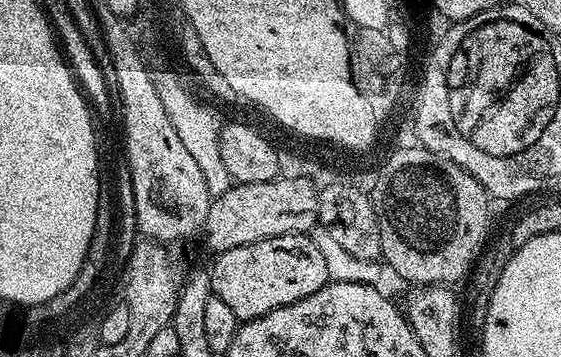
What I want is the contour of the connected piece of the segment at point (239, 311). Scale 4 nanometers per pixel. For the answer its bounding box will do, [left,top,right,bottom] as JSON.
[209,234,329,322]

